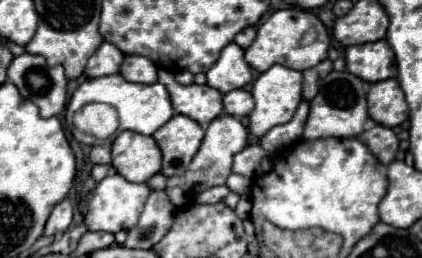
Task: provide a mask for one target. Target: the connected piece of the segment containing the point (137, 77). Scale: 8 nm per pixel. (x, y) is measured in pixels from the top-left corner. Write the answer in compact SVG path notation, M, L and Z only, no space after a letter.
M125 56L119 74L123 74L127 82L153 84L157 80L157 66L145 56Z

